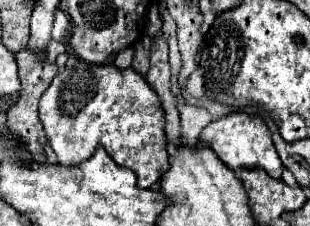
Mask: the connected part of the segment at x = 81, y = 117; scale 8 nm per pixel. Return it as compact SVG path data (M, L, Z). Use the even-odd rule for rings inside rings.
M76 59L74 67L64 67L52 79L50 87L40 99L40 121L46 127L46 137L58 155L62 165L78 165L88 159L98 145L120 165L136 173L138 187L148 189L158 183L160 175L168 169L168 151L166 151L166 133L164 133L164 111L156 91L146 83L146 79L134 69L118 69L114 65L90 65Z

